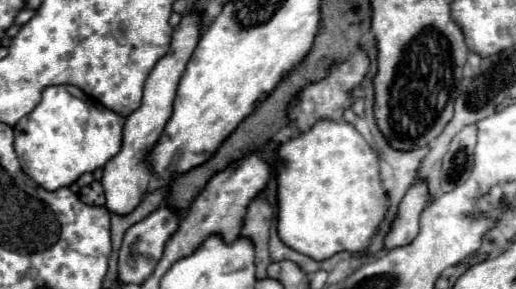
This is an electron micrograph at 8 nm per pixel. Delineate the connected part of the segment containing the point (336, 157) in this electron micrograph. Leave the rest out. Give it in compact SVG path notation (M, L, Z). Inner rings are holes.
M317 121L307 133L299 133L279 147L279 223L277 231L281 241L311 259L325 261L339 251L359 253L365 251L377 235L387 215L387 191L379 175L379 157L361 137L361 133L345 121Z

